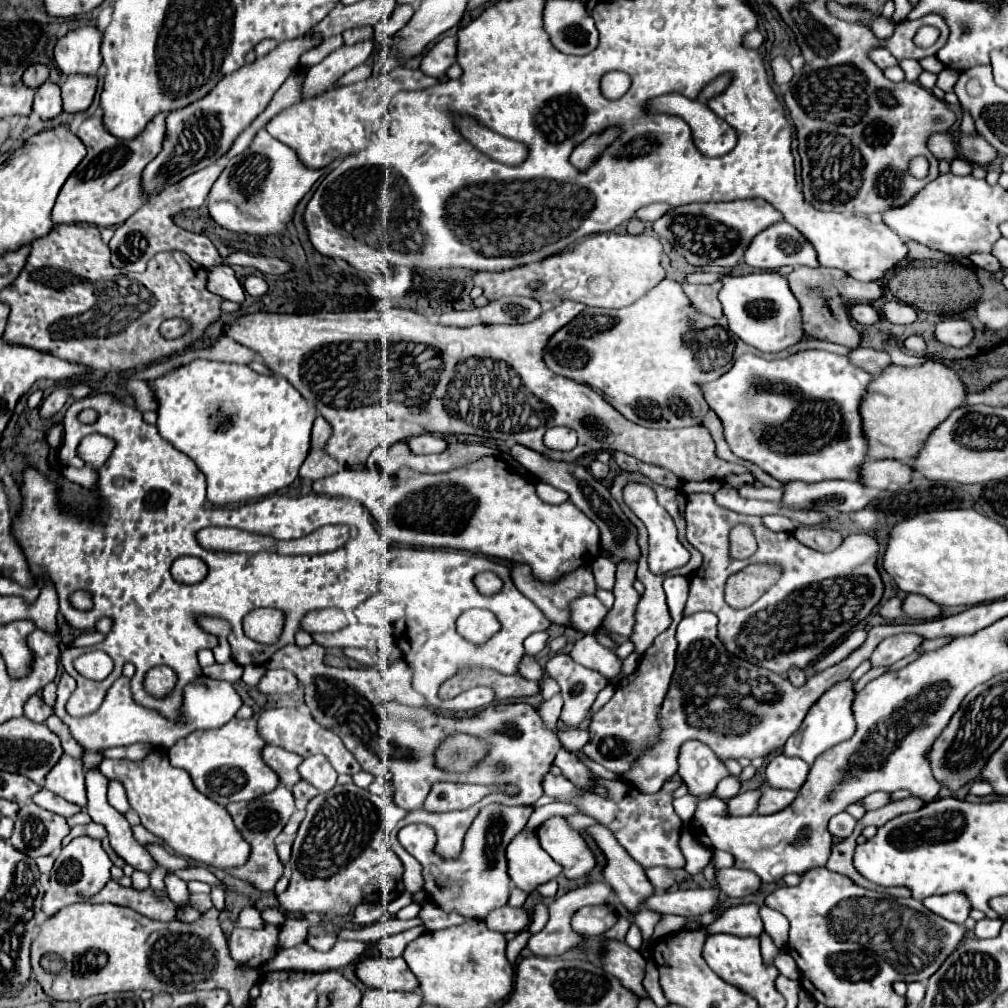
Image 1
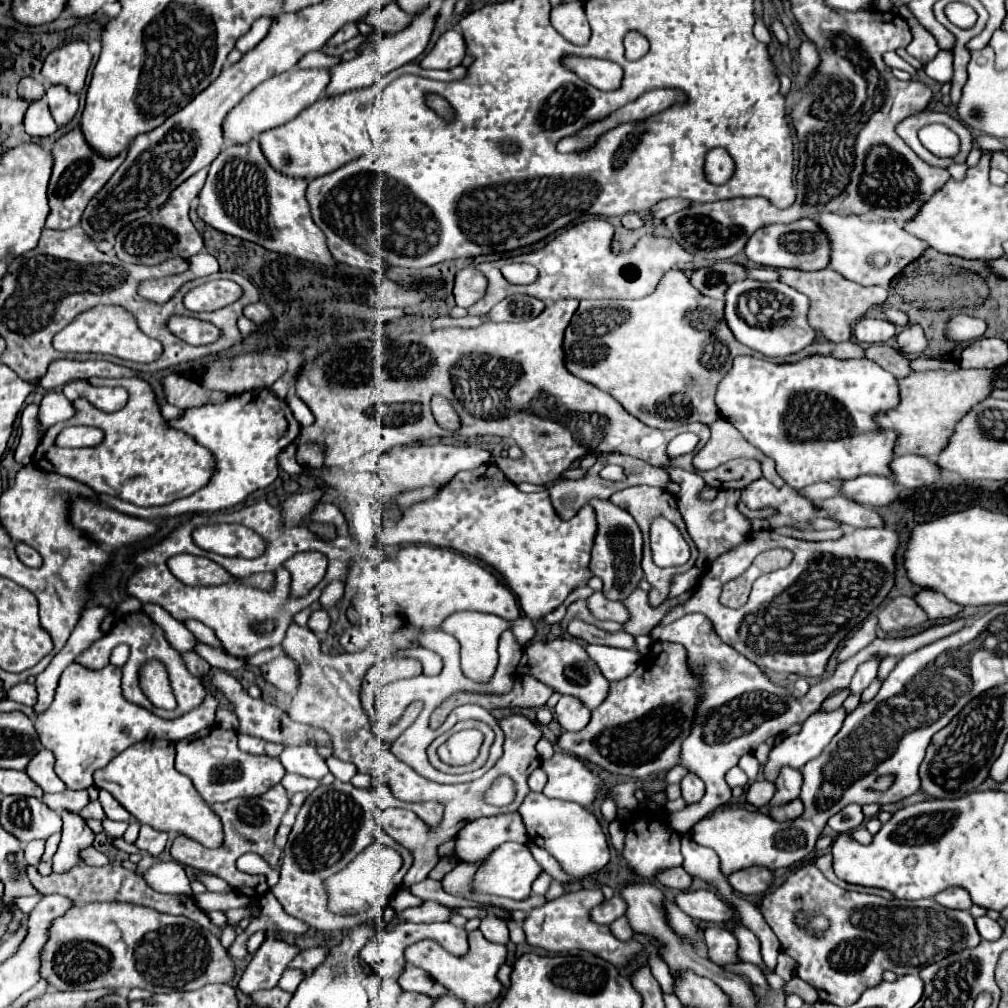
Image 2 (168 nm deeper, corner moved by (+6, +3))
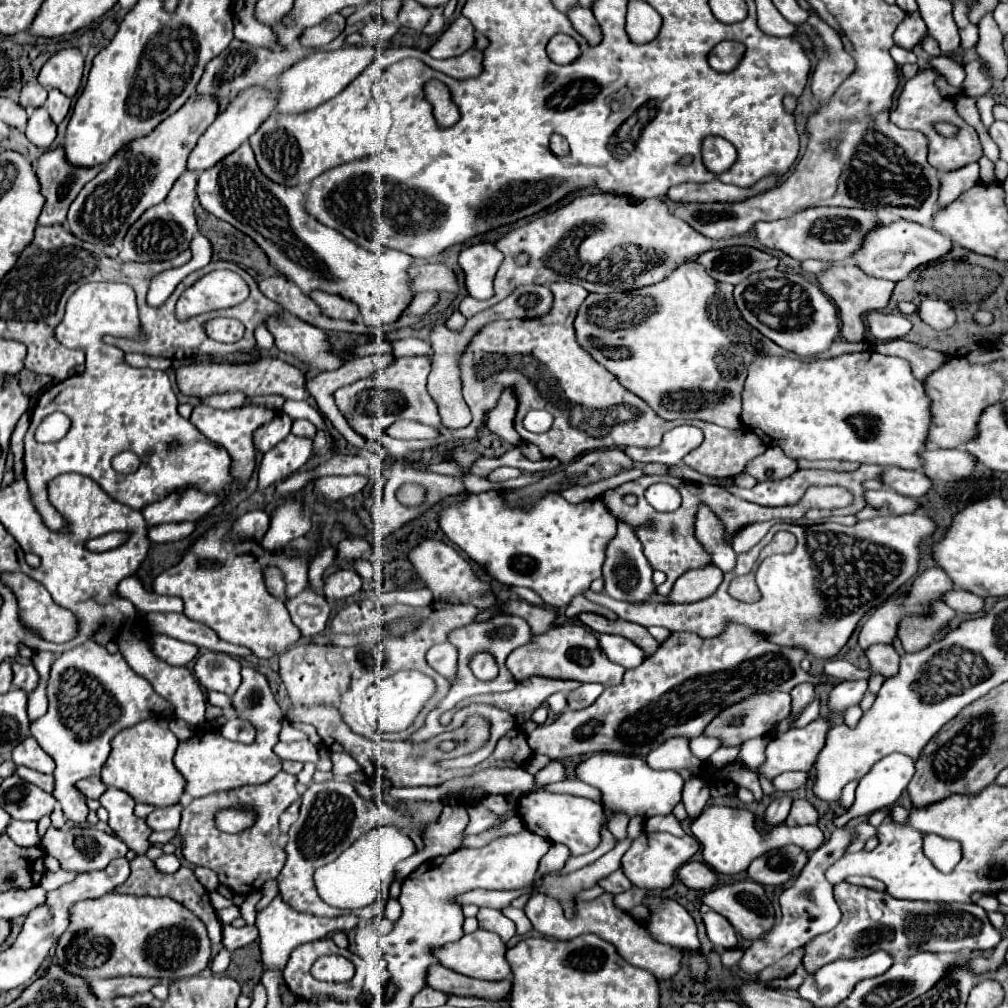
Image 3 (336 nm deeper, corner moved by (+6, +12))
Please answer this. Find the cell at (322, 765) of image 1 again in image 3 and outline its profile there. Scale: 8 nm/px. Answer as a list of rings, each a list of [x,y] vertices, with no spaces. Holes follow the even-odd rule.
[[[278,741],[274,745],[274,753],[280,759],[290,759],[290,761],[300,761],[300,763],[306,763],[306,761],[316,763],[318,761],[318,747],[312,745],[310,741],[290,741],[290,743]]]

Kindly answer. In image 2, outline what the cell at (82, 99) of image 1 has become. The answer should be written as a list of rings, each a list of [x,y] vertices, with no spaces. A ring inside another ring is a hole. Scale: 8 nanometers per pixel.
[[[50,86],[46,90],[44,98],[46,98],[50,112],[58,126],[66,126],[78,112],[78,104],[80,104],[78,94],[68,92],[68,88],[64,88],[64,86]]]

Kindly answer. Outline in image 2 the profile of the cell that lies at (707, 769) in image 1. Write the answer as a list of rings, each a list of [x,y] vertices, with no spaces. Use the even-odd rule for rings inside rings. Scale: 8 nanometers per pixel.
[[[688,772],[682,778],[680,788],[682,788],[682,798],[686,800],[686,804],[694,804],[704,796],[704,782],[694,772]]]

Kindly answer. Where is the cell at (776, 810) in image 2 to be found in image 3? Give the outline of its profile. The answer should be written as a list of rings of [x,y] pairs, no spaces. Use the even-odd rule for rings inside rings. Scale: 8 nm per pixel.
[[[800,799],[792,803],[792,811],[786,819],[786,825],[796,827],[796,825],[816,825],[818,823],[818,811],[814,809],[812,803]]]

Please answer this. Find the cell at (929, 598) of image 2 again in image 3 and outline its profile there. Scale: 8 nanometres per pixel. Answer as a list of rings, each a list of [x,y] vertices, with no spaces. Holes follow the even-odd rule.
[[[954,589],[954,591],[946,593],[944,595],[944,603],[950,605],[958,613],[974,615],[974,613],[984,611],[984,599],[972,595],[970,591],[962,591],[962,589]]]

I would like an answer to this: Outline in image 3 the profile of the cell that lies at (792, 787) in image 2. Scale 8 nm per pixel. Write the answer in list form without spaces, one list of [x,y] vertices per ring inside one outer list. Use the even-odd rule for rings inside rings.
[[[788,795],[778,797],[778,799],[772,799],[772,803],[766,807],[766,813],[762,817],[762,823],[764,825],[780,825],[780,823],[784,823],[786,817],[788,817],[790,805],[792,805],[792,799]]]

